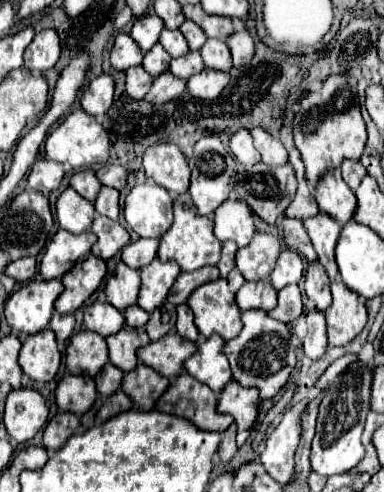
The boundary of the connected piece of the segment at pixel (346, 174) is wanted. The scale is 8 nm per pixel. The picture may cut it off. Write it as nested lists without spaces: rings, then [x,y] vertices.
[[[354,161],[342,163],[342,177],[344,177],[344,181],[348,183],[350,189],[356,189],[364,175],[366,175],[366,169],[362,167],[362,163],[354,163]]]

